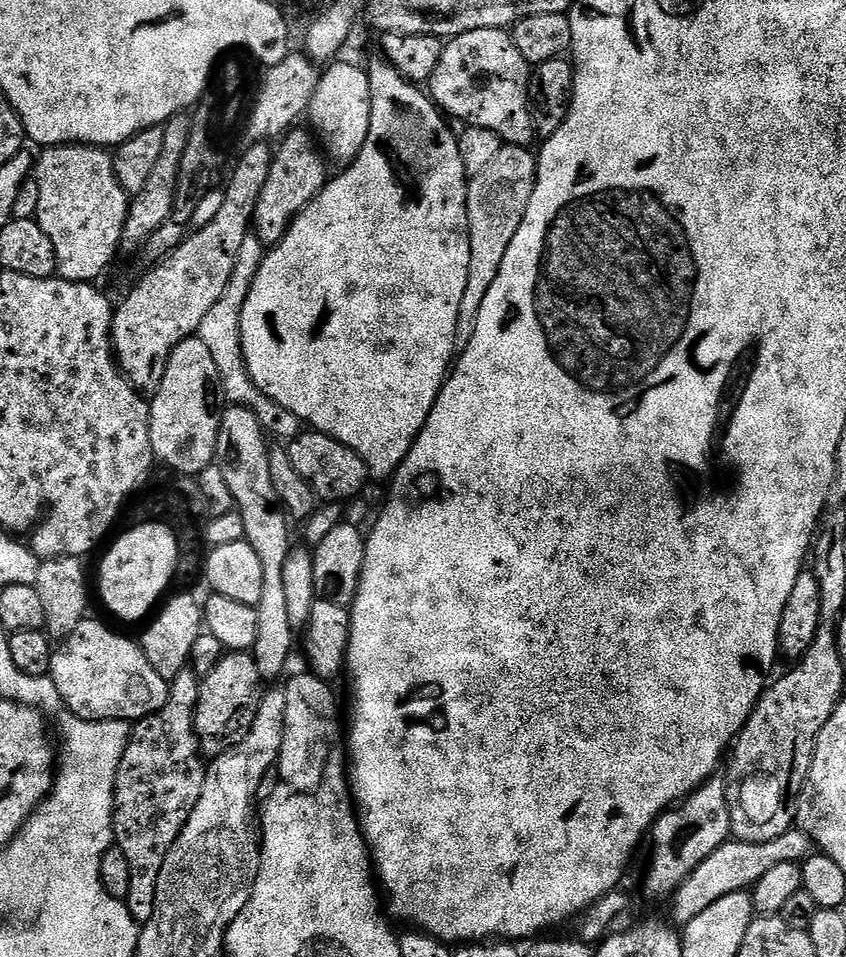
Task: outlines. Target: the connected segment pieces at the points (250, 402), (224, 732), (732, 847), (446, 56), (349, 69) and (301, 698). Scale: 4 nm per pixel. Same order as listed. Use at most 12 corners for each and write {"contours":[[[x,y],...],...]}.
{"contours":[[[260,237],[242,242],[234,274],[198,338],[218,366],[223,399],[254,413],[277,441],[301,434],[244,365],[243,306],[265,255]],[[251,652],[221,655],[201,679],[205,757],[250,734],[266,696]],[[799,830],[730,838],[672,893],[680,926],[718,898],[749,891],[782,862],[803,862]],[[511,31],[445,43],[426,88],[445,117],[537,139]],[[332,62],[306,113],[333,165],[370,134],[368,73]],[[333,685],[284,688],[276,762],[294,792],[314,792],[341,739]]]}

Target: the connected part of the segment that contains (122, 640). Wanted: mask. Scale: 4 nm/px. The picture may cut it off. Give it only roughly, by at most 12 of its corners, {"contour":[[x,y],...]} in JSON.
{"contour":[[85,618],[53,651],[60,703],[135,722],[169,681],[135,639]]}

